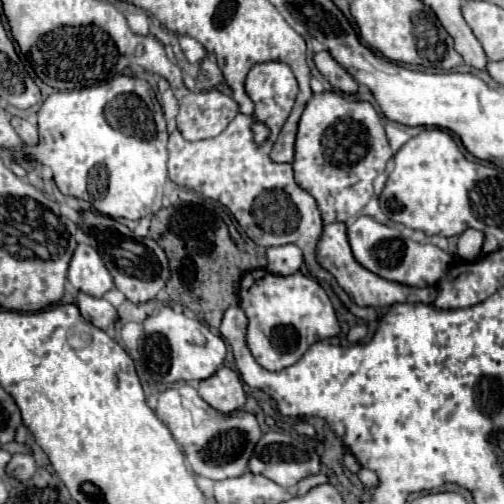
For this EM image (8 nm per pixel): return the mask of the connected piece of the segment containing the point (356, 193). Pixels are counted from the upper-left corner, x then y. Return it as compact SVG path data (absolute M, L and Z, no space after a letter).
M330 91L314 95L300 117L292 161L294 179L316 199L324 225L344 223L370 201L372 183L392 155L376 109L368 101L354 101Z

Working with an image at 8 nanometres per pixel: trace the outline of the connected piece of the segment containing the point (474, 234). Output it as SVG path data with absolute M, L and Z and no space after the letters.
M466 229L460 239L458 239L458 257L462 261L474 261L484 245L484 233L476 231L476 229Z

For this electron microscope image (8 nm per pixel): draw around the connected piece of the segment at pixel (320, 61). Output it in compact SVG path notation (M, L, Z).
M320 51L314 55L314 63L318 67L318 71L330 81L330 85L342 93L350 93L354 95L358 91L358 83L330 57L328 51Z

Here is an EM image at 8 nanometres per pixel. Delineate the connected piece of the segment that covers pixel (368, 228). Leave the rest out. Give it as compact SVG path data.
M358 217L358 219L350 221L348 223L348 241L352 247L352 255L364 269L368 269L388 281L396 281L396 283L402 283L408 287L418 287L418 289L436 285L436 281L446 271L446 263L452 259L442 249L406 239L396 227L378 223L372 217Z

